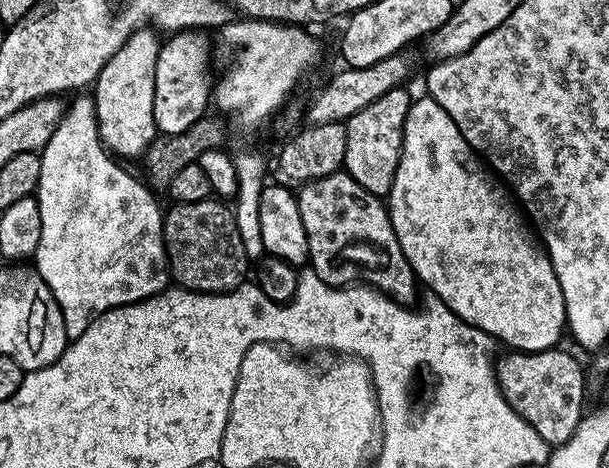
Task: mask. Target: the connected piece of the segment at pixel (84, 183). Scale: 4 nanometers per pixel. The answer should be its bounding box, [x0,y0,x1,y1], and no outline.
[32,94,168,341]

